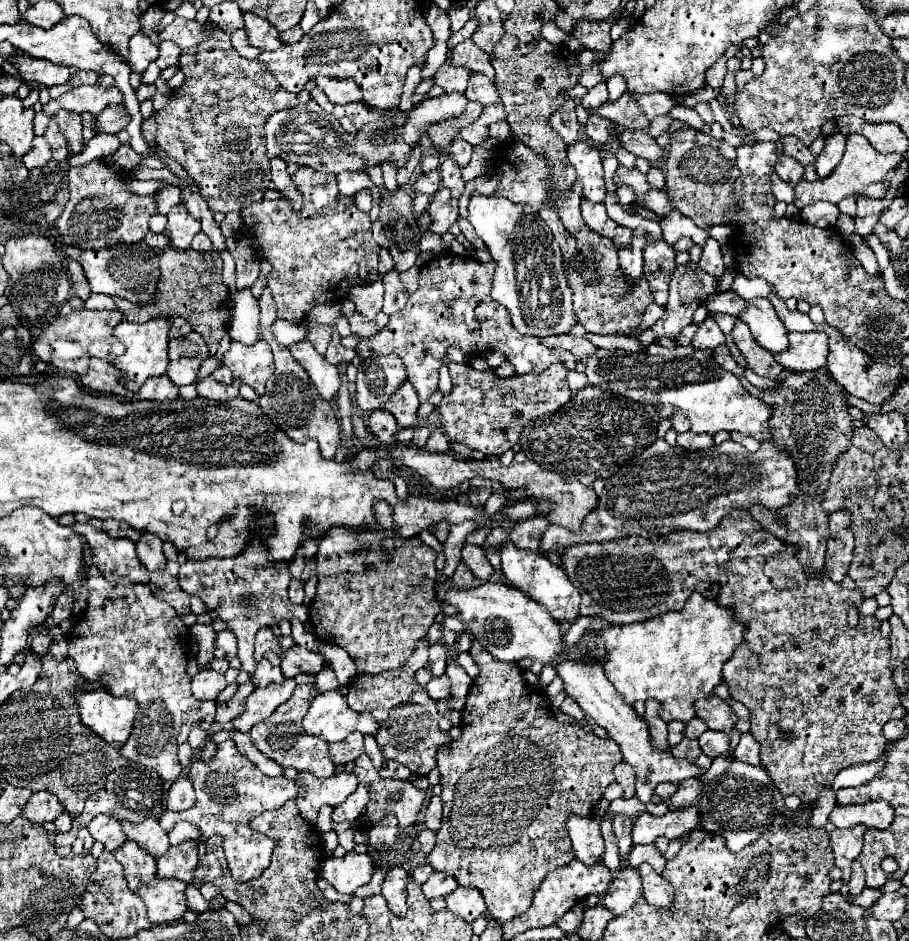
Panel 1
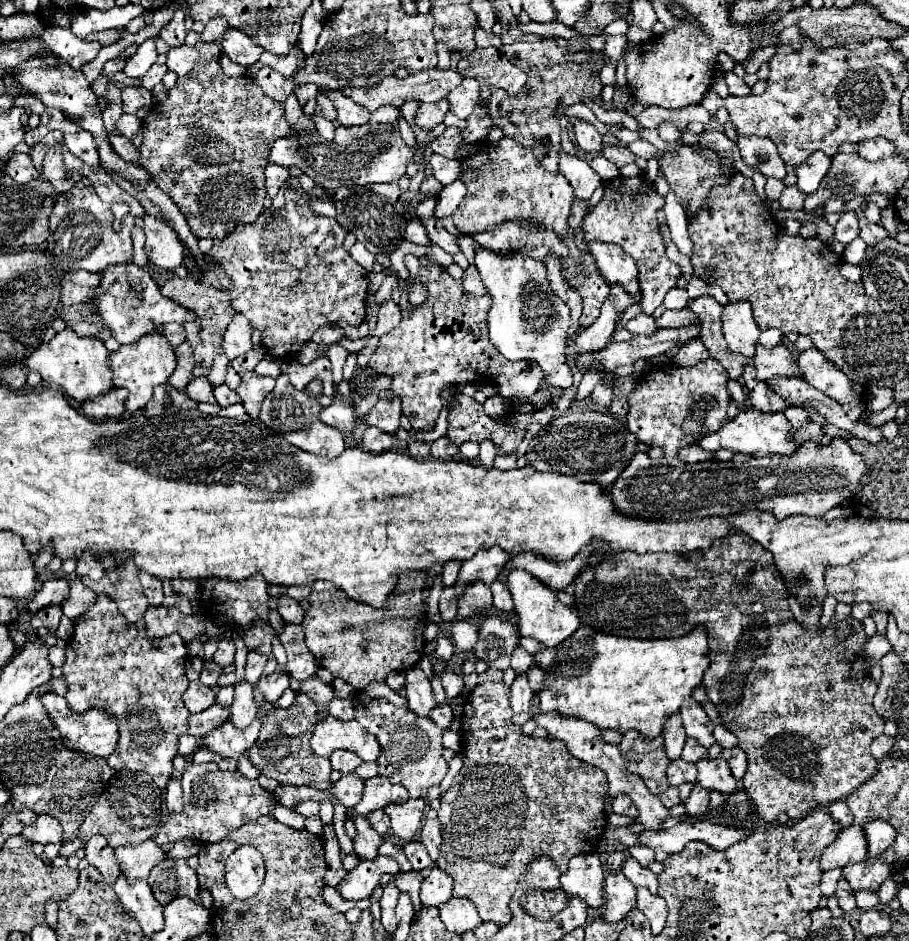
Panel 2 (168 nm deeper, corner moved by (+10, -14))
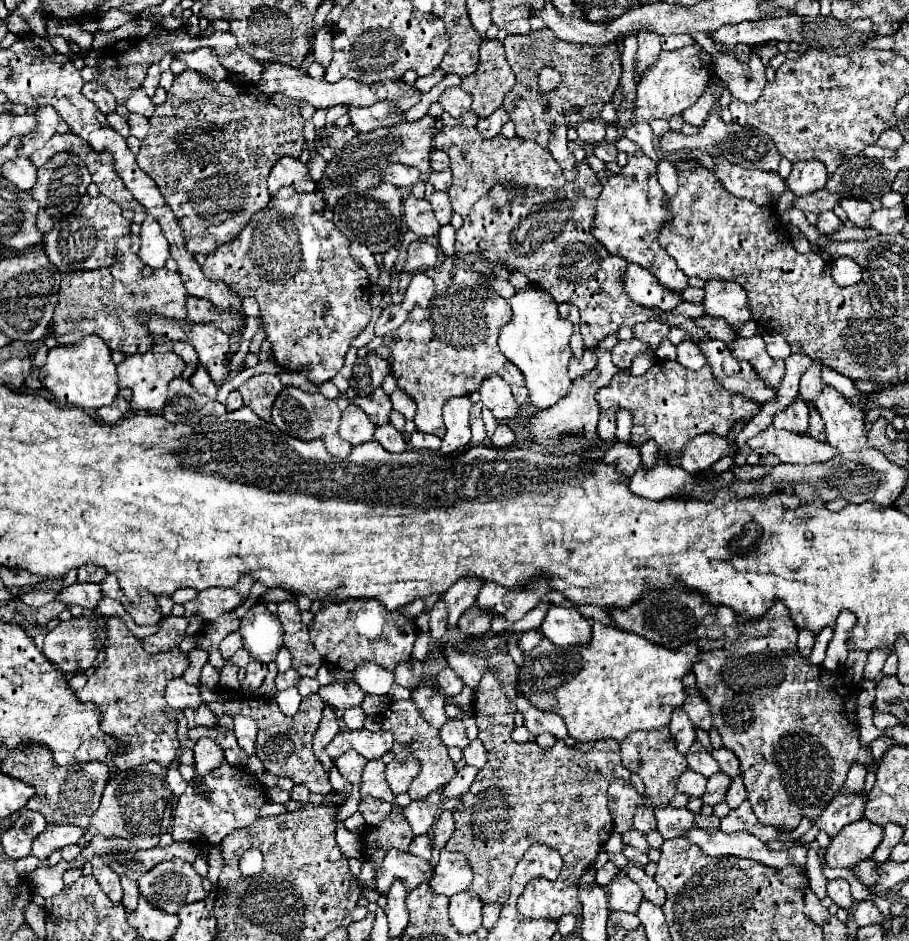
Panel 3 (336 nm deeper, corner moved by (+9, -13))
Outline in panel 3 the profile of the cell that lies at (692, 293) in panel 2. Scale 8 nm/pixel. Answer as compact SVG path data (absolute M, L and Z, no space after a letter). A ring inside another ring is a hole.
M707 281L703 305L711 317L723 317L729 325L743 327L751 319L745 289L733 281Z

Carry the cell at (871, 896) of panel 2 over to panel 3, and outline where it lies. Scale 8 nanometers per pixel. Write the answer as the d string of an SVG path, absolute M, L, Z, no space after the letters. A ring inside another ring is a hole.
M865 861L865 863L857 863L857 867L859 867L859 877L861 877L861 881L865 883L865 885L869 885L869 883L873 883L873 879L877 877L877 875L873 875L873 871L871 871L871 867L873 867L873 861Z

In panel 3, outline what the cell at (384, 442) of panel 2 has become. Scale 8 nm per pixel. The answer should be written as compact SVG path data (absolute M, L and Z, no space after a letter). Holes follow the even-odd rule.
M381 425L377 427L375 439L391 453L403 453L407 449L407 441L403 439L403 435L393 427L393 425Z

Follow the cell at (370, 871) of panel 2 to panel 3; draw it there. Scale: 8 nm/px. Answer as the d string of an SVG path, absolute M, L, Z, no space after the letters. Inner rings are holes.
M391 849L387 853L381 869L377 869L375 875L379 893L387 893L395 879L401 879L407 891L413 891L421 883L429 883L431 877L433 877L433 865L429 861L415 857L411 853L401 853L397 849Z

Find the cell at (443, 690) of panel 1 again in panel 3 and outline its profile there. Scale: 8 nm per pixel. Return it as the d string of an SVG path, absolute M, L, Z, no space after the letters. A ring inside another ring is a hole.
M449 719L443 729L441 729L441 739L447 747L459 747L461 751L469 745L467 733L465 733L465 725L461 721L453 721Z

